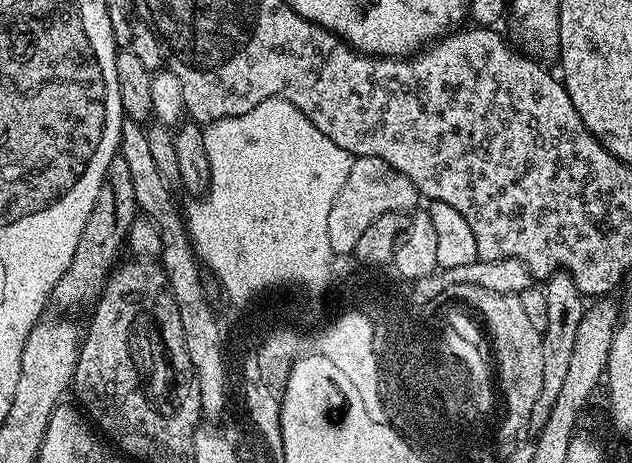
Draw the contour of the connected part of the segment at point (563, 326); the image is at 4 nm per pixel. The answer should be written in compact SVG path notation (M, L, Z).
M560 270L547 277L543 292L546 299L546 315L548 315L549 319L546 322L543 337L541 338L541 394L533 406L529 421L530 427L532 429L535 427L535 430L543 429L549 414L553 410L553 402L557 402L557 394L561 394L561 386L565 382L565 377L569 371L569 361L573 355L573 346L577 339L577 326L581 326L581 318L585 311L585 297L579 291L577 282L573 282L573 278L567 272Z

